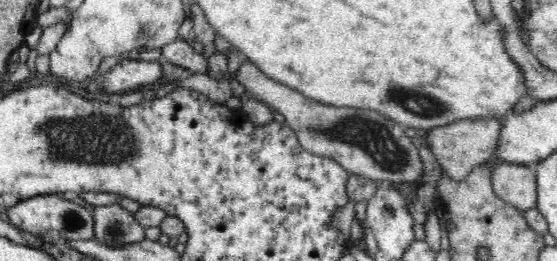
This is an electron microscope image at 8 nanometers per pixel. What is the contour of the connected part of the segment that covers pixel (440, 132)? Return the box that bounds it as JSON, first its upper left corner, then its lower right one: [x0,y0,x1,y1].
[426,117,503,181]

